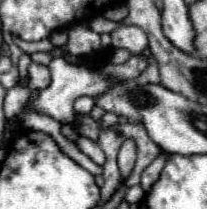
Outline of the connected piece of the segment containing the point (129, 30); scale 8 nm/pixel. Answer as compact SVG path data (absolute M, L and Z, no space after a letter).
M118 25L112 33L112 47L124 47L132 55L140 55L148 47L148 35L136 25Z

